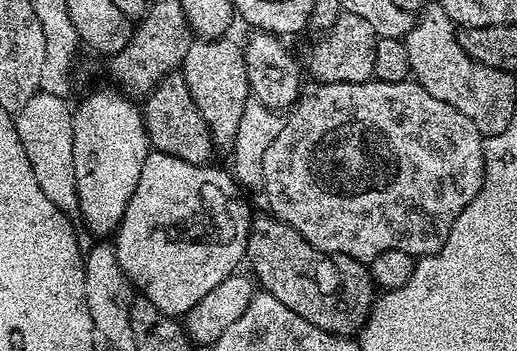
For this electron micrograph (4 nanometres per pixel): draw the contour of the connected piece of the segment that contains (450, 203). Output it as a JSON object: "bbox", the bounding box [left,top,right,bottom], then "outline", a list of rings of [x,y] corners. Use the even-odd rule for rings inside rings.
{"bbox":[262,78,484,262],"outline":[[[409,78],[402,82],[382,82],[370,79],[361,84],[321,84],[311,85],[313,88],[303,93],[294,107],[287,113],[282,134],[270,142],[266,154],[262,158],[262,178],[264,186],[262,196],[268,199],[271,215],[276,219],[294,226],[310,246],[320,252],[334,256],[349,256],[355,260],[371,262],[380,254],[390,250],[402,250],[414,258],[433,256],[446,242],[458,214],[466,210],[466,206],[476,197],[484,181],[484,141],[478,126],[462,114],[462,110],[454,110],[446,102],[434,98],[434,94],[426,94],[426,90],[415,79]]]}

